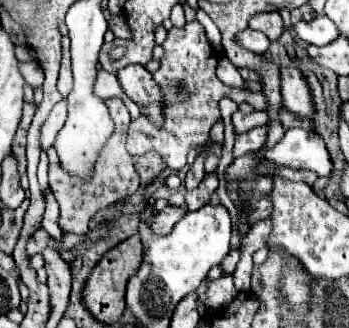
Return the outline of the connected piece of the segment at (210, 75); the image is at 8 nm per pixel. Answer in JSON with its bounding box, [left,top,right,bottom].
[127,20,269,170]

